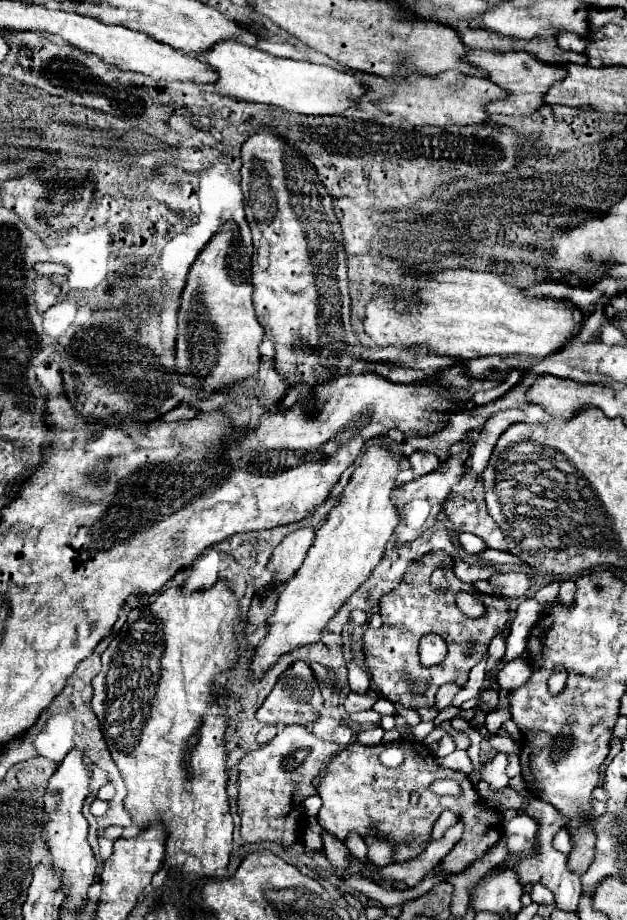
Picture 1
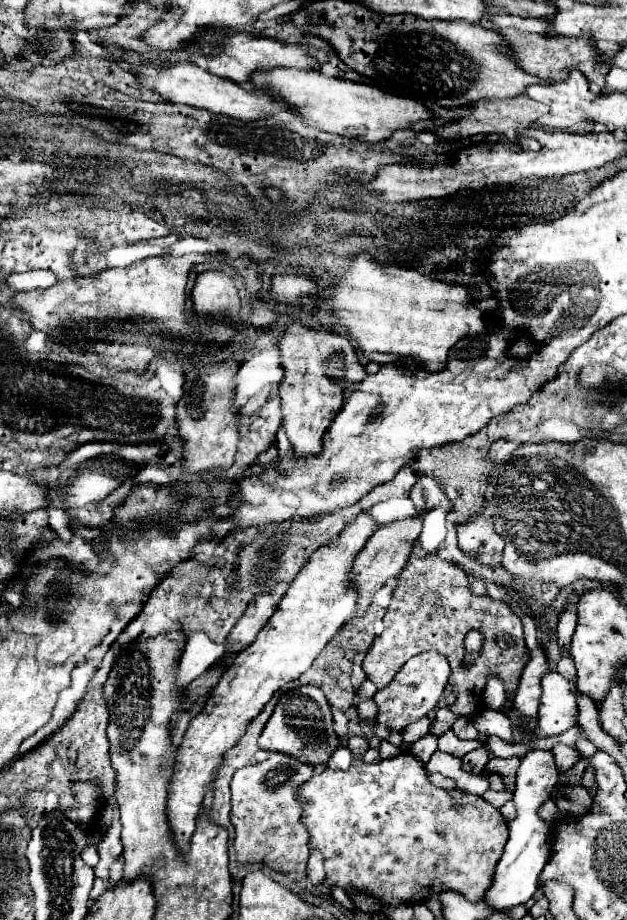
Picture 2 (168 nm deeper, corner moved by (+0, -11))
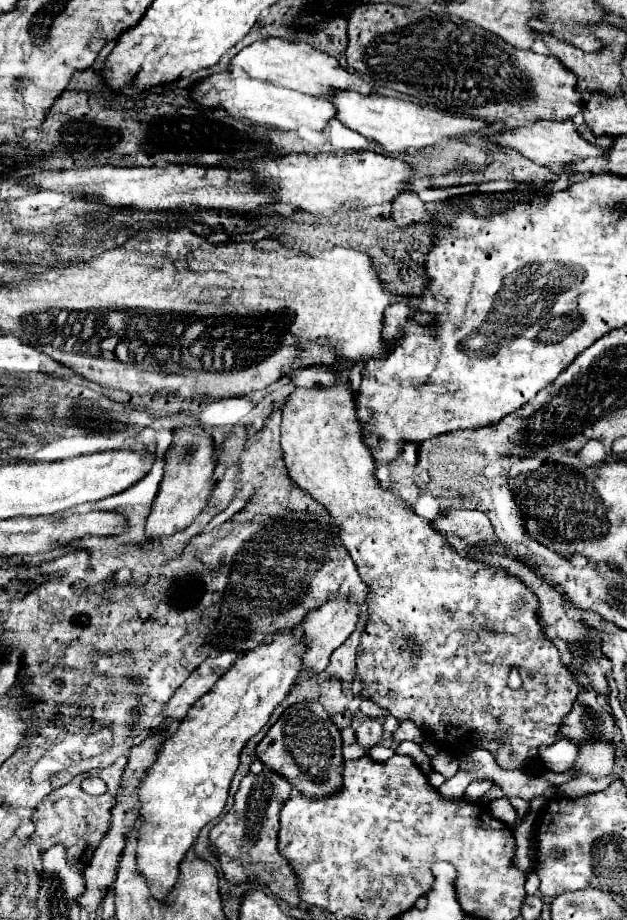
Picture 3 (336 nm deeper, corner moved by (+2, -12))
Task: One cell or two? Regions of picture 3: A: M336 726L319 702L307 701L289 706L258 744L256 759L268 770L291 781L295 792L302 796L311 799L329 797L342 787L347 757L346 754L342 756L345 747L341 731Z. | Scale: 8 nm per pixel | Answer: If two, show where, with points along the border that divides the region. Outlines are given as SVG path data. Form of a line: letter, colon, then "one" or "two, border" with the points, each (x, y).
A: one

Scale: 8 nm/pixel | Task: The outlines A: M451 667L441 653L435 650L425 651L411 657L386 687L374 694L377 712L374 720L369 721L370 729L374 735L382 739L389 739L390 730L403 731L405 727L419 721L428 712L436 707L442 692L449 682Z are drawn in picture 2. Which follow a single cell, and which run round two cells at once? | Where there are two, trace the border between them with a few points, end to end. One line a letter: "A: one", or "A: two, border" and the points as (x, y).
A: one

